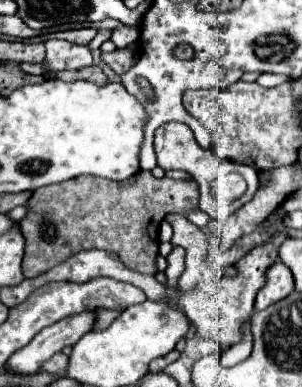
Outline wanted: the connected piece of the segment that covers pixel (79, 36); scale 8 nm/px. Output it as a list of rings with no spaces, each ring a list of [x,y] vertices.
[[[82,28],[82,30],[54,32],[54,34],[48,34],[48,36],[40,38],[40,42],[44,42],[46,38],[60,38],[60,40],[68,40],[68,42],[74,42],[74,44],[88,44],[94,36],[96,36],[96,30],[94,28]]]

